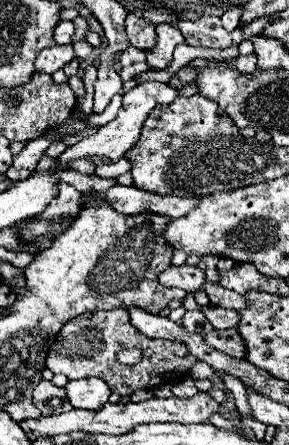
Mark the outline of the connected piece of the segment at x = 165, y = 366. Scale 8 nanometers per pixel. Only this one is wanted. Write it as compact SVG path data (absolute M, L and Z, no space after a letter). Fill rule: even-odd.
M114 308L108 312L90 312L76 316L70 320L58 334L58 340L50 346L46 366L54 374L66 374L70 380L96 376L108 382L110 390L118 396L130 396L140 388L154 390L156 386L170 384L170 380L182 378L194 364L198 362L196 356L190 356L182 342L174 340L156 340L142 336L128 320L124 308ZM138 348L142 358L138 364L128 366L118 362L116 354L122 350Z

